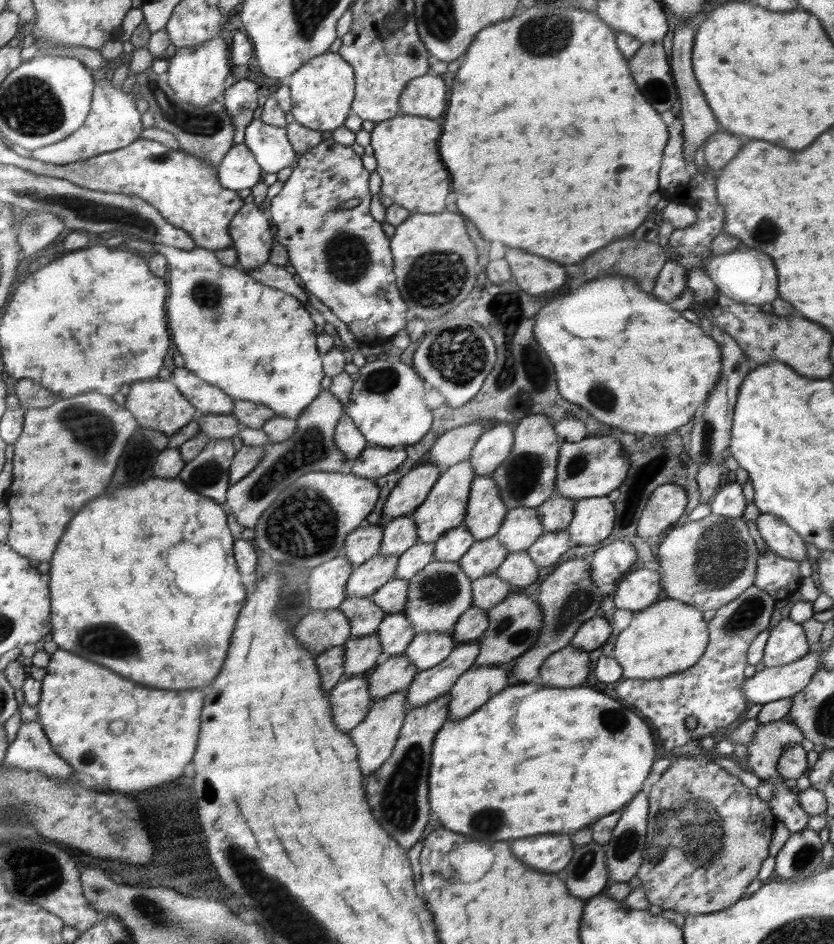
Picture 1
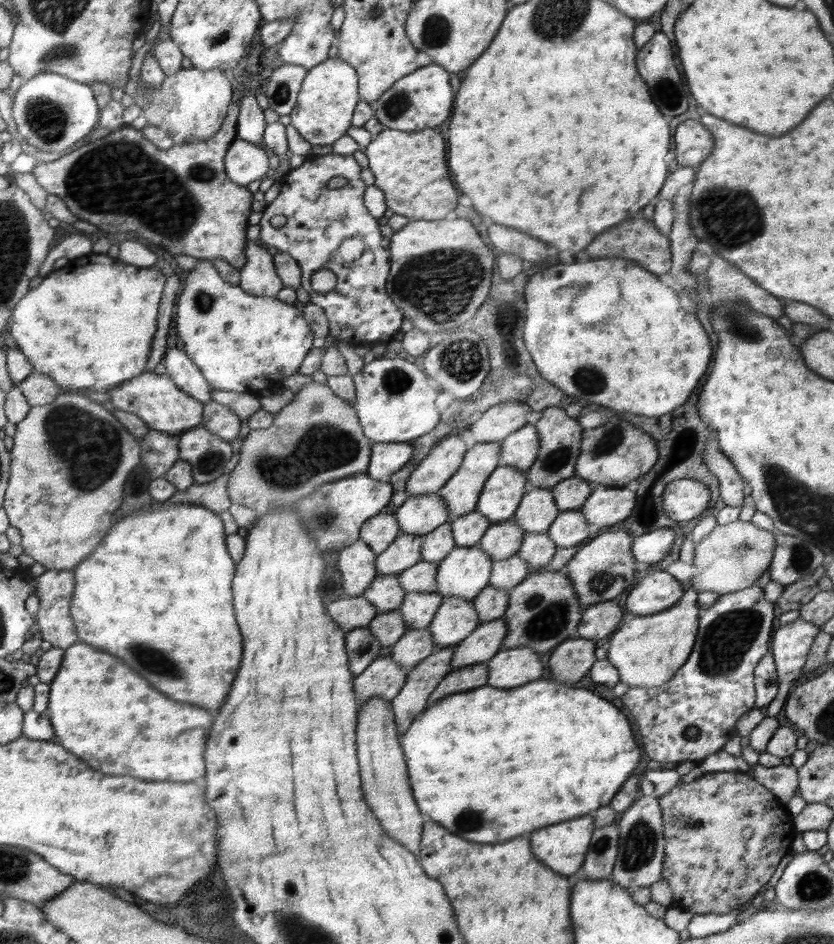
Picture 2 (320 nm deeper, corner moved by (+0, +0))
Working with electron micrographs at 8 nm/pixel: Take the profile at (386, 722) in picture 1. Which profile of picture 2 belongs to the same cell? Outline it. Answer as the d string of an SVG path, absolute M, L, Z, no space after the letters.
M455 646L436 649L428 659L422 660L410 669L405 686L392 700L400 736L409 730L418 715L426 709L429 696L452 670L454 649Z

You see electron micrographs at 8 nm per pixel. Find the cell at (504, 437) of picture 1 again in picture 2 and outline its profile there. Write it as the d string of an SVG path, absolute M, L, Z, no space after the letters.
M537 425L526 426L512 432L501 442L500 466L521 469L523 472L533 467L541 449L540 434Z

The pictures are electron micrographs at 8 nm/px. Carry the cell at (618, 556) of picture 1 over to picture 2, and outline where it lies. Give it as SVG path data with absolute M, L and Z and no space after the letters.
M670 528L637 534L632 541L632 552L638 562L657 564L668 556L675 543L676 533Z

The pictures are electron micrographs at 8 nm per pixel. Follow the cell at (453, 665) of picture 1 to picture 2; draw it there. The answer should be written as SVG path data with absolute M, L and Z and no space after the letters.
M503 617L480 623L472 635L455 646L452 670L492 659L503 649L508 632L509 627Z

